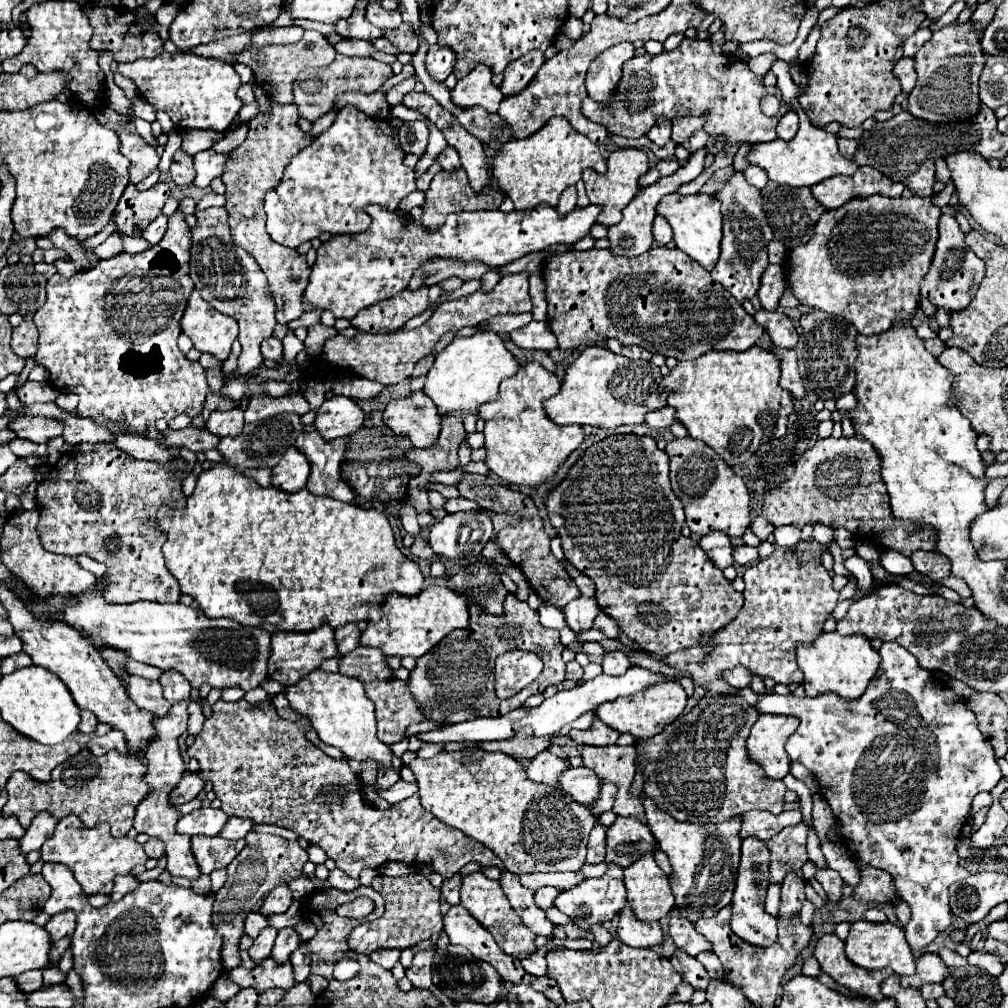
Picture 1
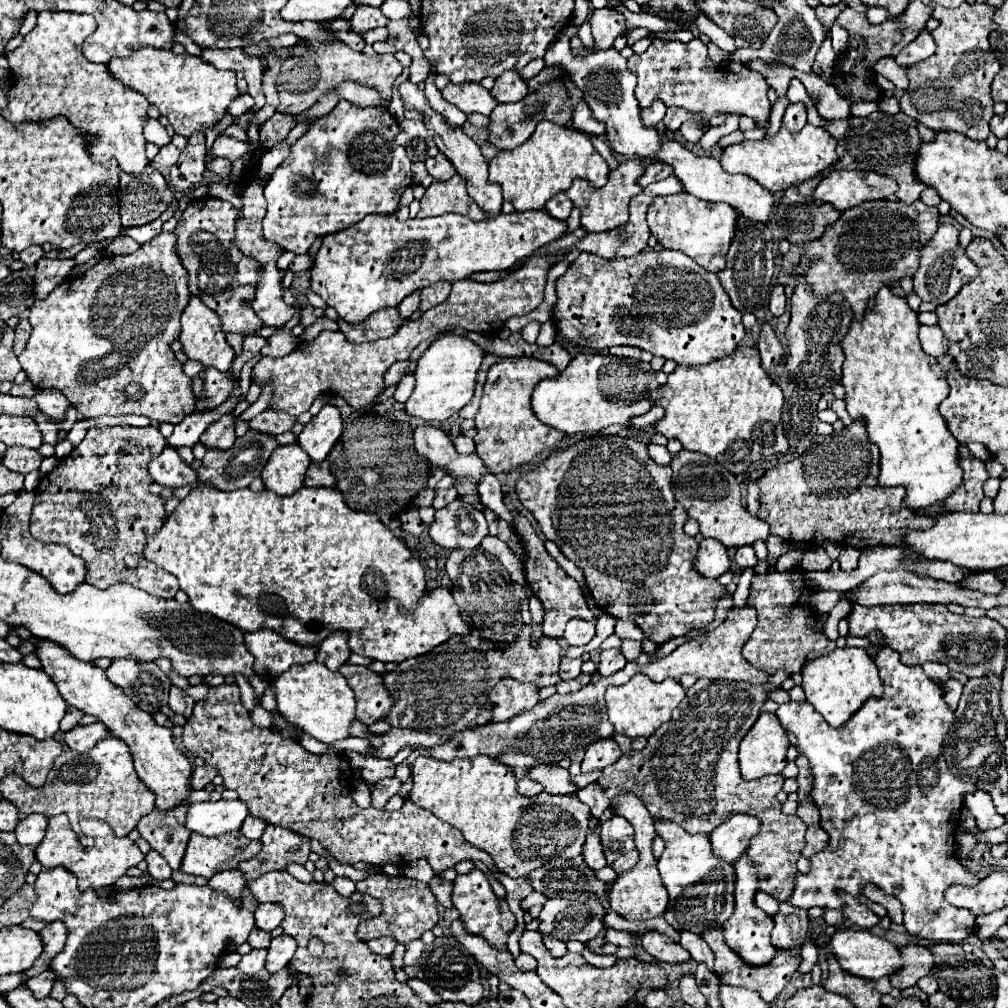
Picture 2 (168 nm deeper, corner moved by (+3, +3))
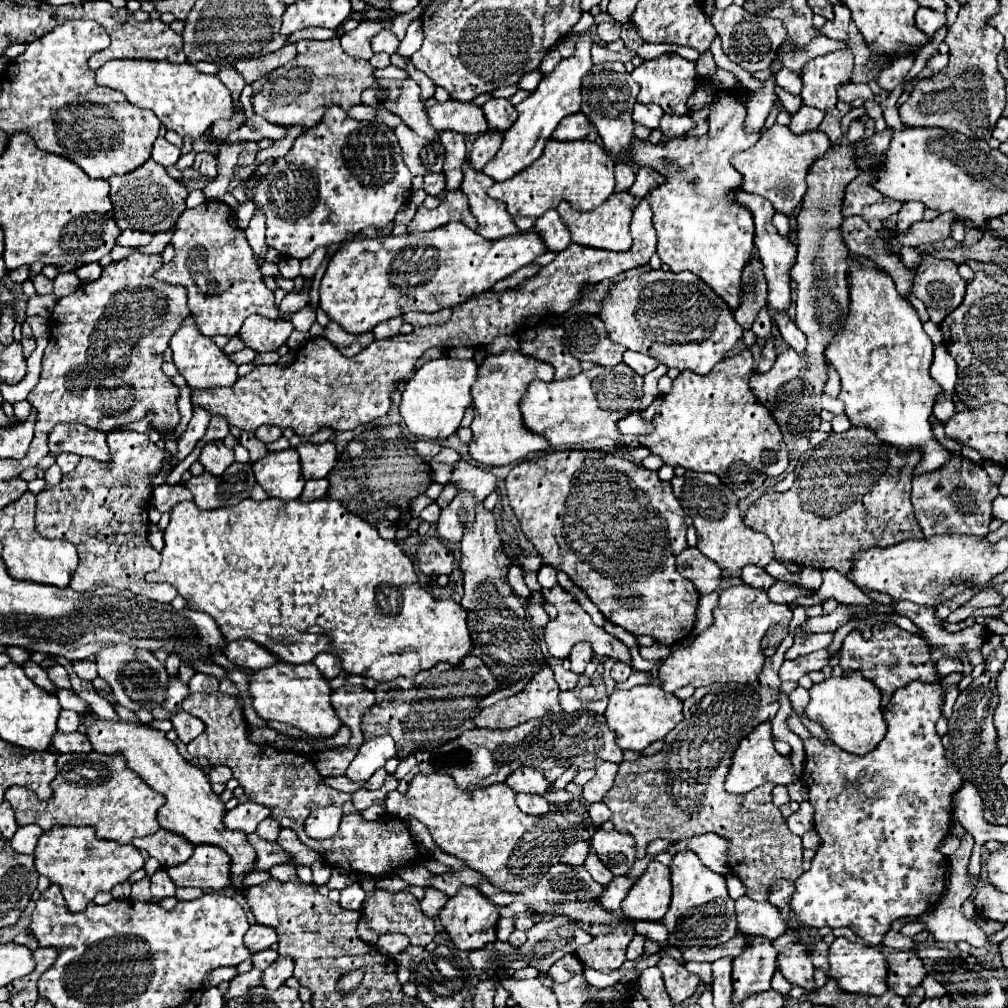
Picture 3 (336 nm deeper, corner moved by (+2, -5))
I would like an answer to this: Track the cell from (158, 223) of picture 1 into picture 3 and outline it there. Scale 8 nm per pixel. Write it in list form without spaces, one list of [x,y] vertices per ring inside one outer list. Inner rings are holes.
[[[123,230],[119,236],[117,236],[117,242],[119,246],[125,246],[125,248],[141,248],[145,244],[149,244],[153,238],[153,234],[145,234],[145,232],[135,232],[135,230]]]

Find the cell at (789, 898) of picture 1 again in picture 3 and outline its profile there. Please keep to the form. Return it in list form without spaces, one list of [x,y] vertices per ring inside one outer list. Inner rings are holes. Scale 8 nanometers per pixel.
[[[793,944],[789,948],[789,952],[783,952],[777,956],[779,968],[783,972],[783,976],[795,984],[801,986],[807,994],[811,994],[811,990],[815,990],[815,980],[813,980],[813,964],[809,960],[809,956],[805,954],[805,944]]]

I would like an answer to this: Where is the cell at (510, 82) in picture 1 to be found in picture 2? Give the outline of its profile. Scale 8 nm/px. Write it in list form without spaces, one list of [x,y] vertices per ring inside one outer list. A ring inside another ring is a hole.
[[[506,70],[504,74],[500,74],[500,78],[496,78],[490,94],[498,102],[518,102],[528,94],[528,86],[518,70]]]

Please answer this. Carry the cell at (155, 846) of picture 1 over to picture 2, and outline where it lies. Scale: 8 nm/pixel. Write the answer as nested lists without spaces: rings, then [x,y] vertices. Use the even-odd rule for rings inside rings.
[[[150,850],[146,854],[146,862],[148,862],[148,872],[154,880],[164,880],[164,878],[170,878],[172,870],[168,866],[168,862],[164,862],[164,858],[156,852],[156,850]]]

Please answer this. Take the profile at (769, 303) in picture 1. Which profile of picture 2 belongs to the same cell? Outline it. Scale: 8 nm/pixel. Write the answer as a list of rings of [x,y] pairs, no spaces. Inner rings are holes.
[[[776,284],[772,294],[770,294],[770,302],[768,302],[768,308],[774,316],[780,316],[786,308],[786,296],[784,296],[784,286],[782,284]]]

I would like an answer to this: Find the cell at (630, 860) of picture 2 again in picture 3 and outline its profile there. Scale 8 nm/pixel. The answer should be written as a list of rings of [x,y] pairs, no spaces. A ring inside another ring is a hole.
[[[789,634],[781,646],[777,648],[775,656],[765,660],[765,670],[761,670],[761,678],[757,678],[757,682],[753,684],[721,684],[721,686],[705,686],[705,688],[697,688],[695,694],[691,698],[687,698],[683,702],[683,722],[667,734],[665,738],[665,748],[655,754],[655,756],[641,756],[635,762],[621,762],[617,776],[615,776],[615,784],[613,788],[607,792],[605,796],[605,804],[607,808],[613,812],[611,822],[615,824],[615,828],[619,832],[627,832],[635,838],[637,842],[637,858],[645,856],[645,846],[651,840],[663,838],[669,842],[677,842],[677,840],[685,840],[691,838],[693,832],[713,832],[721,838],[729,840],[729,868],[735,876],[739,876],[739,880],[743,882],[743,886],[747,888],[745,896],[749,896],[751,900],[767,900],[767,892],[771,882],[775,880],[797,880],[803,874],[803,846],[801,846],[801,838],[795,836],[793,832],[789,832],[785,818],[781,816],[779,808],[771,802],[771,792],[774,784],[765,783],[751,790],[747,794],[729,794],[723,788],[725,782],[725,774],[729,772],[729,764],[731,764],[731,756],[737,750],[739,742],[751,734],[751,730],[755,726],[759,726],[765,720],[773,720],[773,716],[779,710],[779,686],[781,680],[777,676],[781,664],[785,662],[783,654],[785,650],[793,644],[793,636]]]

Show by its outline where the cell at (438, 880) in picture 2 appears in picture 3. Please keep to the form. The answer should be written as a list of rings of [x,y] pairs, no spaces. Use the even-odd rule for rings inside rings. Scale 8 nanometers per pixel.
[[[427,888],[425,890],[425,898],[421,902],[421,910],[425,910],[425,914],[435,918],[445,904],[447,904],[447,896],[443,892],[439,892],[435,888]]]

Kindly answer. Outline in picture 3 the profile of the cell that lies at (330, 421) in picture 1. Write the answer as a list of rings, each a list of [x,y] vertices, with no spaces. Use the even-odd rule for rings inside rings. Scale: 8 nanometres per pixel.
[[[331,442],[319,444],[317,448],[315,444],[299,444],[297,454],[301,460],[301,474],[305,480],[325,478],[333,470],[337,460],[337,452]]]

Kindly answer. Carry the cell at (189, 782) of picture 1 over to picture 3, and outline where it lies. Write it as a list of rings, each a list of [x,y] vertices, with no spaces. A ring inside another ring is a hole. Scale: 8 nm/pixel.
[[[213,766],[209,772],[209,778],[213,784],[215,782],[229,782],[233,778],[233,772],[227,766]]]

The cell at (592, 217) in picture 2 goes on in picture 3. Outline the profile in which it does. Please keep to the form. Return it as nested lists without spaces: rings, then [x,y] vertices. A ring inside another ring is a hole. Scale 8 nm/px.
[[[619,192],[607,198],[601,206],[589,210],[589,212],[577,212],[573,210],[567,202],[561,202],[557,206],[557,212],[565,226],[571,232],[571,240],[579,246],[589,246],[589,248],[601,248],[601,250],[611,250],[611,252],[625,252],[631,248],[631,214],[633,214],[633,202],[635,198],[629,196],[627,192]]]

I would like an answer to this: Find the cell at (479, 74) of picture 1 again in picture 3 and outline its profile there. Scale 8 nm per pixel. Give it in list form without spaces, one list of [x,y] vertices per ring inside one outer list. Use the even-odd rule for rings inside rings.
[[[449,100],[445,104],[437,102],[431,108],[425,108],[425,112],[429,116],[429,124],[433,126],[433,130],[437,130],[437,134],[453,130],[463,136],[479,136],[485,134],[489,128],[485,124],[483,110],[473,102],[457,100]]]

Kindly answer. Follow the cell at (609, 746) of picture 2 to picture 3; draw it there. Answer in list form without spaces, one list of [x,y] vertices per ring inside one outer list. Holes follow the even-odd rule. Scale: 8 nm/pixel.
[[[601,762],[597,766],[597,774],[593,780],[589,780],[585,786],[583,786],[583,798],[585,802],[593,804],[593,802],[603,802],[605,794],[611,790],[613,786],[613,780],[615,780],[615,774],[617,774],[617,764],[611,764],[611,762]]]

